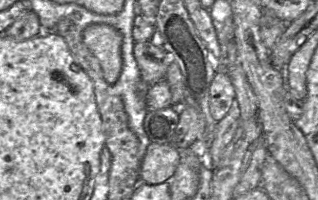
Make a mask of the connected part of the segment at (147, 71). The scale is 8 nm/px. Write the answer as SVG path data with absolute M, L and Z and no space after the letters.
M151 41L134 43L133 54L141 78L147 85L166 80L167 70L173 62L169 53Z

